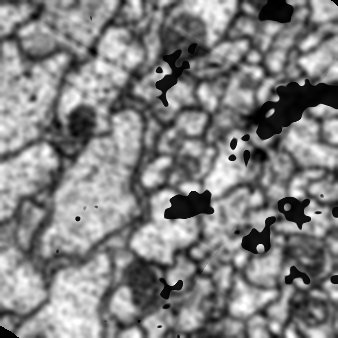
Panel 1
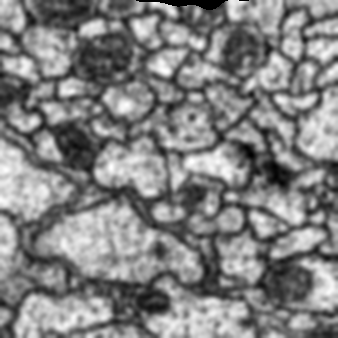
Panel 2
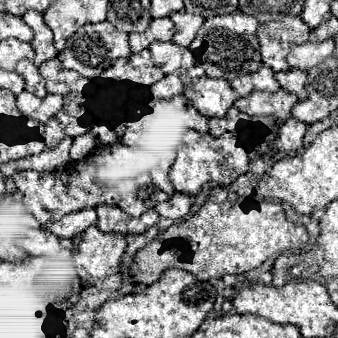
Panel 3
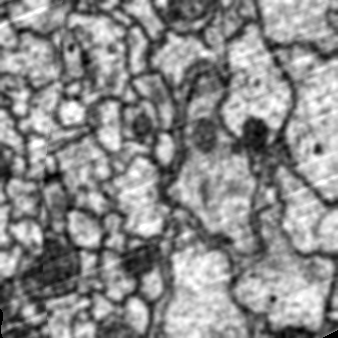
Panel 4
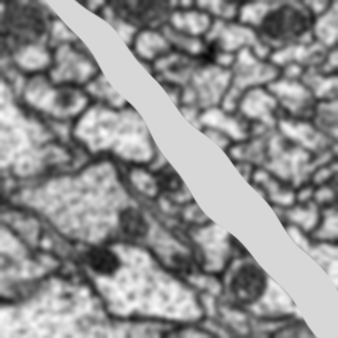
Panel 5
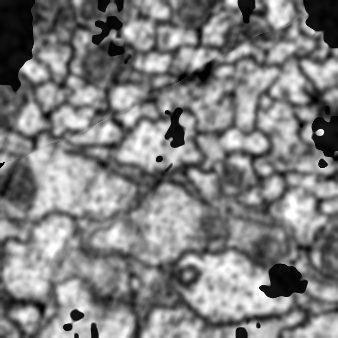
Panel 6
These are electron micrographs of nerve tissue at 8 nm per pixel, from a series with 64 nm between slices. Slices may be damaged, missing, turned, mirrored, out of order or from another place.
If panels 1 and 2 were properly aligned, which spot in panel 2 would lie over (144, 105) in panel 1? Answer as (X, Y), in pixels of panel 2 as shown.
(209, 267)

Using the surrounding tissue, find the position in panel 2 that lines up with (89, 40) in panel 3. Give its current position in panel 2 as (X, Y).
(245, 40)

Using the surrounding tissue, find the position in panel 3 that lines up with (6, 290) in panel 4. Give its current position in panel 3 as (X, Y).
(211, 14)

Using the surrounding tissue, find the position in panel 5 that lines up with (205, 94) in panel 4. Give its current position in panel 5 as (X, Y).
(164, 247)

